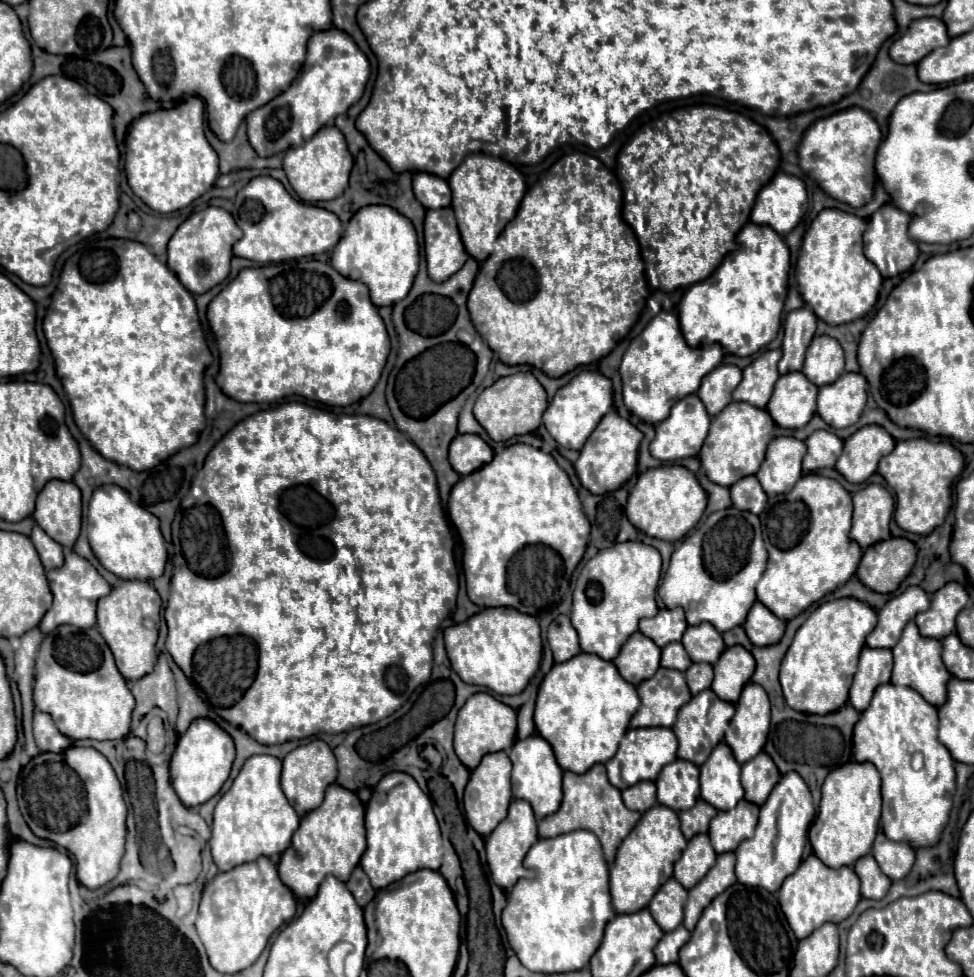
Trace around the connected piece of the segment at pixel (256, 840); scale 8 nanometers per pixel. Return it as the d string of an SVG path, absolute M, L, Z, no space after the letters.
M252 756L244 762L230 790L216 804L210 850L220 872L228 872L234 866L252 862L260 856L270 858L282 854L288 844L292 844L300 818L280 788L280 772L282 762L274 756Z

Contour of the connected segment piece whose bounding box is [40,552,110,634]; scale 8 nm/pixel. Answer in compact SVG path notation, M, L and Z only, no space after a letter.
M66 552L64 566L58 570L46 572L46 578L48 578L48 586L54 596L54 602L52 602L50 610L46 612L46 616L42 618L40 630L44 634L48 634L48 632L52 632L52 628L56 628L60 624L72 624L76 628L92 628L96 624L96 602L98 602L98 598L102 598L110 592L108 582L96 572L96 568L88 560L80 558L78 554Z

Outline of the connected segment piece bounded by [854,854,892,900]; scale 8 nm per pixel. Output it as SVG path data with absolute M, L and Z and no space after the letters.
M862 856L856 864L854 864L854 872L858 874L860 882L862 882L862 898L872 898L872 900L880 900L886 896L888 888L890 888L890 880L880 872L876 860L872 860L872 856Z

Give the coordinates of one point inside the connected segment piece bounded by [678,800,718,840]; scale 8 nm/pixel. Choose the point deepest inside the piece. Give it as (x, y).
(695, 821)

